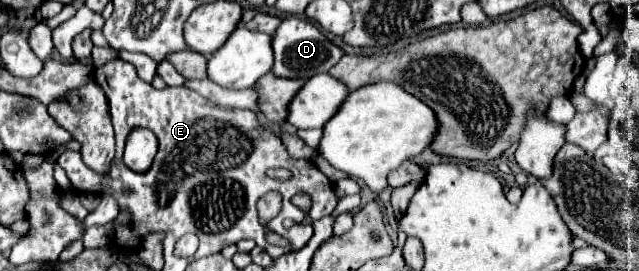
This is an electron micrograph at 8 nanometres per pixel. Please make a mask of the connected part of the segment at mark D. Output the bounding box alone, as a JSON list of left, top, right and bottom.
[271,17,343,79]

